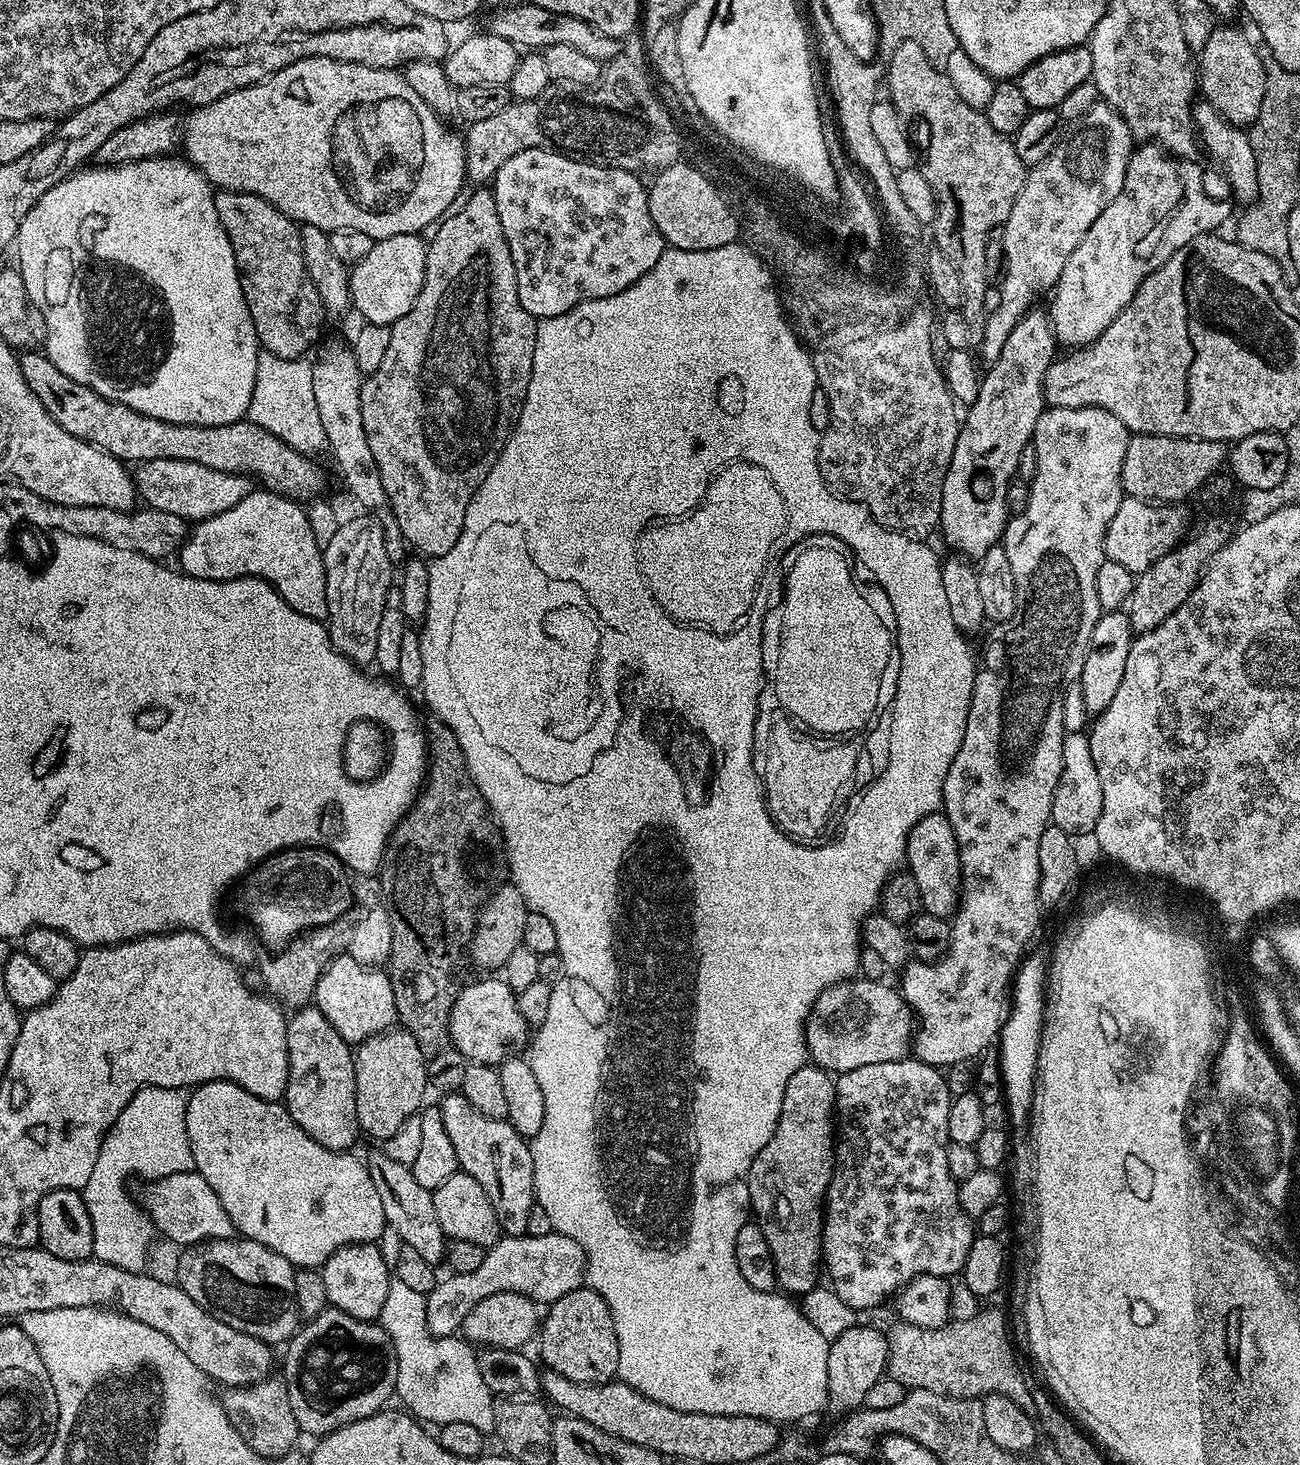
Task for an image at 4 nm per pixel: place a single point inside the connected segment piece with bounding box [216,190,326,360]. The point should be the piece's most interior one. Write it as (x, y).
(287, 314)

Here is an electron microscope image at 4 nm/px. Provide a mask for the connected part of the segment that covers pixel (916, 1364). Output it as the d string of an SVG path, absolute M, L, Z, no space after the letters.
M984 1306L972 1316L949 1319L940 1328L896 1322L892 1329L887 1329L886 1335L887 1375L895 1383L954 1399L983 1398L996 1393L1012 1399L1022 1408L1031 1409L1032 1388L1016 1365L1012 1344L1008 1341L1008 1328L998 1309Z

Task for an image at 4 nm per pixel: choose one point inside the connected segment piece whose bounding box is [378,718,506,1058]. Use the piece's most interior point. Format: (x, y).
(446, 856)

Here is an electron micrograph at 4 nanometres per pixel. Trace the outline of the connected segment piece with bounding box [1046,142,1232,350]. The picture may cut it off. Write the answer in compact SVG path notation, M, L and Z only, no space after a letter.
M1144 142L1133 151L1132 157L1128 160L1126 166L1126 178L1124 179L1124 188L1118 194L1118 198L1114 198L1114 202L1110 202L1110 206L1106 206L1106 210L1102 210L1102 214L1098 214L1098 222L1094 222L1094 226L1090 226L1090 230L1086 230L1086 234L1082 238L1082 242L1078 242L1078 246L1074 250L1074 254L1070 254L1070 258L1066 262L1066 266L1062 266L1062 274L1058 278L1054 291L1051 293L1052 305L1046 308L1048 318L1052 321L1052 333L1056 336L1057 345L1064 350L1081 349L1087 344L1093 344L1108 326L1116 318L1129 302L1134 298L1135 292L1147 276L1158 270L1172 255L1178 250L1182 250L1192 239L1205 234L1212 234L1217 231L1216 228L1228 215L1231 214L1232 208L1224 200L1215 200L1210 193L1204 189L1204 172L1196 165L1197 161L1192 158L1181 158L1173 156L1164 151L1158 144Z

